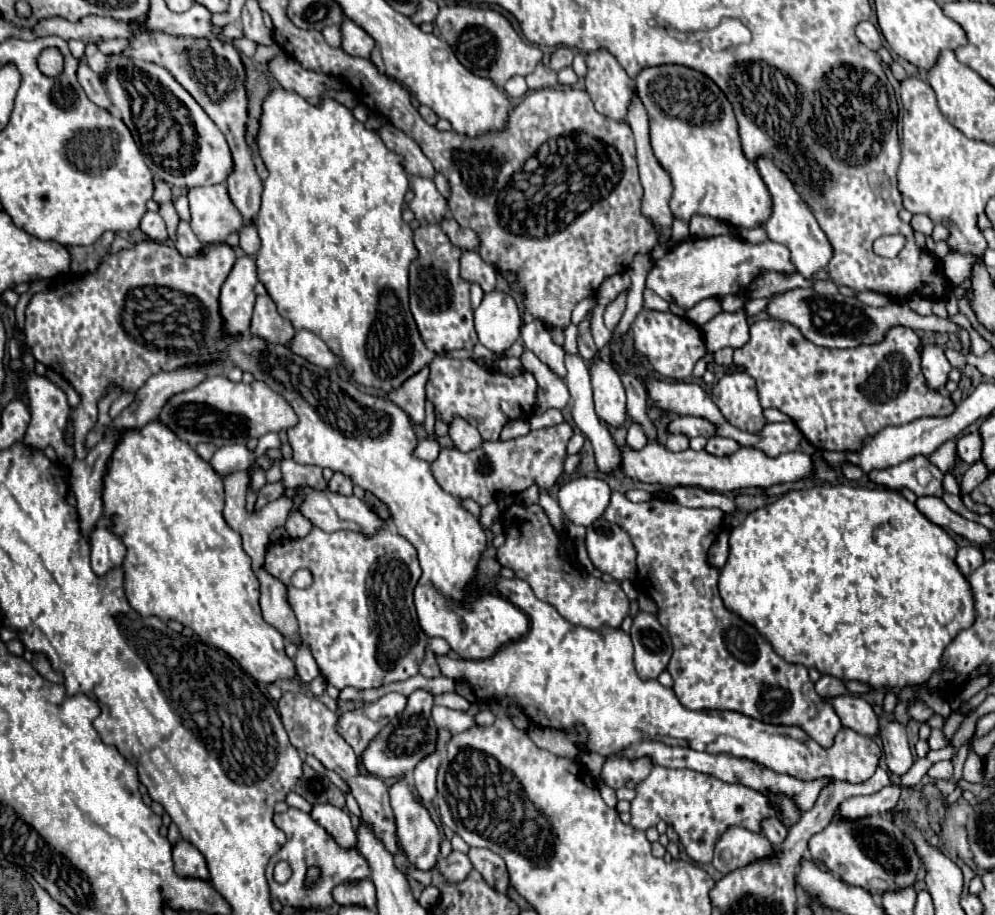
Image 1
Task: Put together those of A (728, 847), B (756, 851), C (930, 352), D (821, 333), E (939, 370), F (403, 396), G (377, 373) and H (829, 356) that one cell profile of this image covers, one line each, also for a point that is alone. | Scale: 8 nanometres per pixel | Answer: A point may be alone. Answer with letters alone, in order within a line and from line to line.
A B
C E
D
F
G
H

